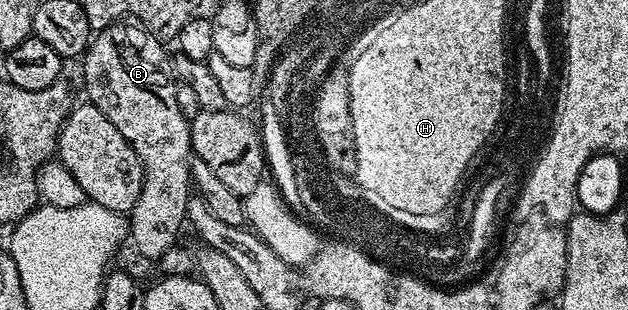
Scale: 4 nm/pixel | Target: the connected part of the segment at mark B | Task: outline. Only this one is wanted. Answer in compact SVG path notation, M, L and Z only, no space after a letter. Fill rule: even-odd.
M117 22L99 29L82 56L87 99L118 126L118 134L130 142L144 167L142 194L138 194L138 202L130 213L130 244L136 247L138 255L152 262L159 261L177 243L176 235L180 227L185 227L187 204L194 192L192 177L188 175L188 161L194 155L190 120L178 110L177 81L164 69L164 48L160 44L161 37L147 27L136 22Z

